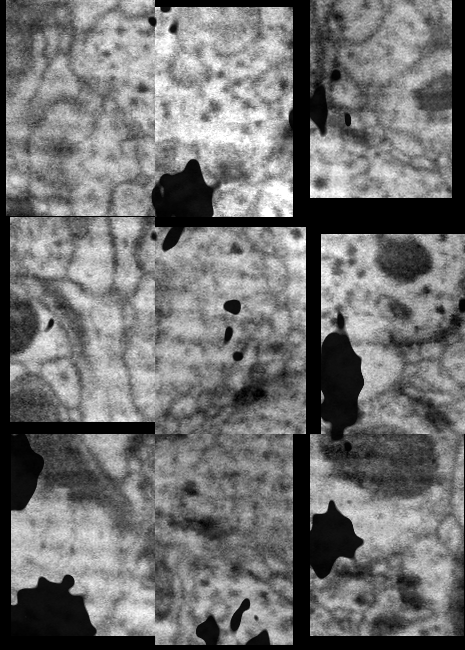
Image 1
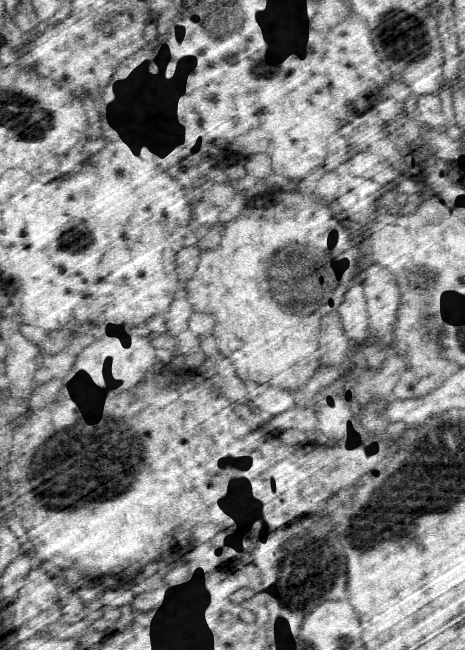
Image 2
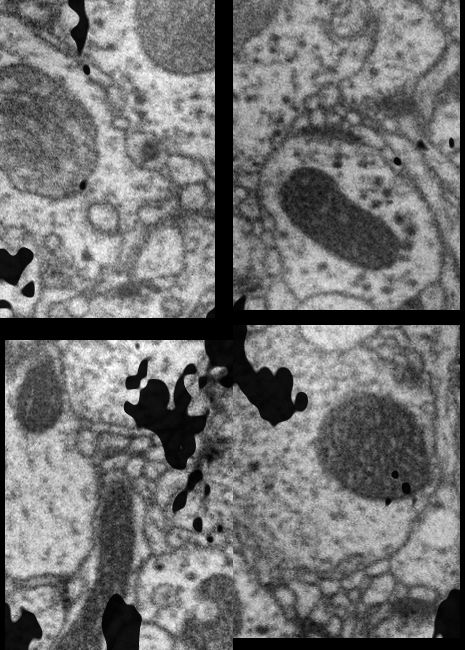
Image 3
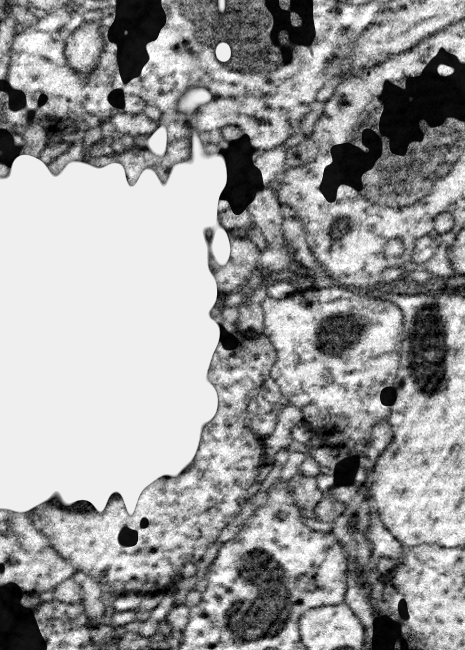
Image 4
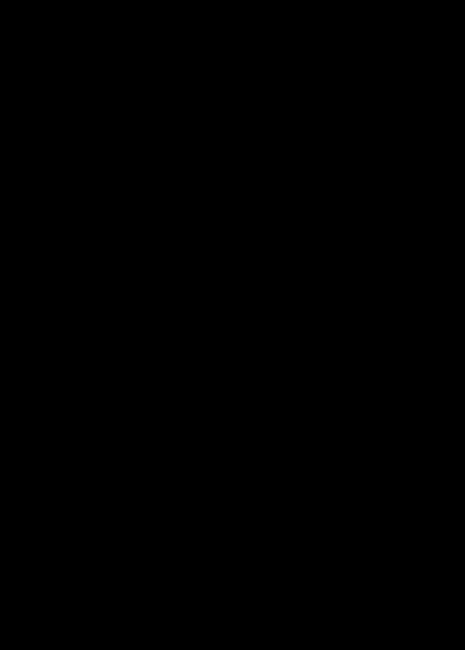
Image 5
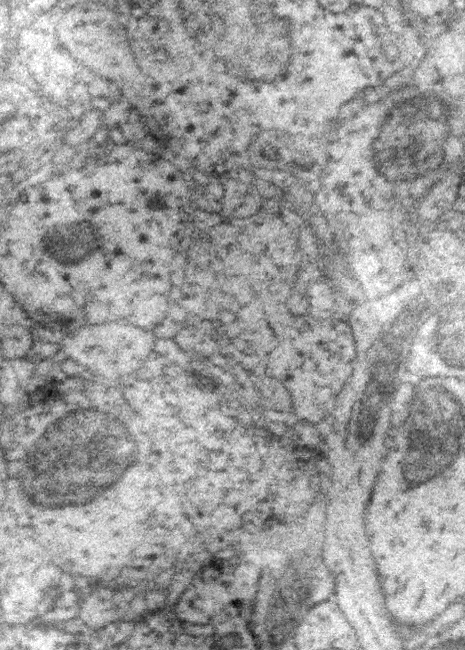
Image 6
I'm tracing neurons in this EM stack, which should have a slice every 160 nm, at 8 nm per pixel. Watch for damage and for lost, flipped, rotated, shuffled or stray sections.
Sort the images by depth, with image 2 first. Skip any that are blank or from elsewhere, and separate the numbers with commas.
2, 1, 6, 3, 4

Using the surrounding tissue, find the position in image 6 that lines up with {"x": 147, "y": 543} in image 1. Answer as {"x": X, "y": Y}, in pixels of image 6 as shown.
{"x": 328, "y": 557}

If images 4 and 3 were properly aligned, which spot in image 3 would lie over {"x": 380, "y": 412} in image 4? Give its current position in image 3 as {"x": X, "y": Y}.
{"x": 89, "y": 427}

